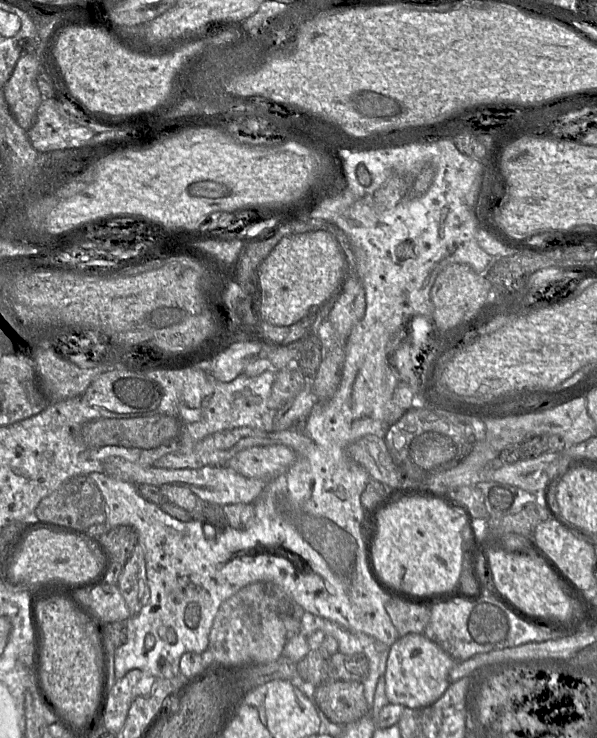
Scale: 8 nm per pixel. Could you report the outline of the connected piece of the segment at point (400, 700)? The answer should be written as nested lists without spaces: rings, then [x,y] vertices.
[[[424,633],[400,636],[389,649],[383,674],[389,703],[414,709],[433,704],[450,685],[449,673],[454,664],[455,660]]]

